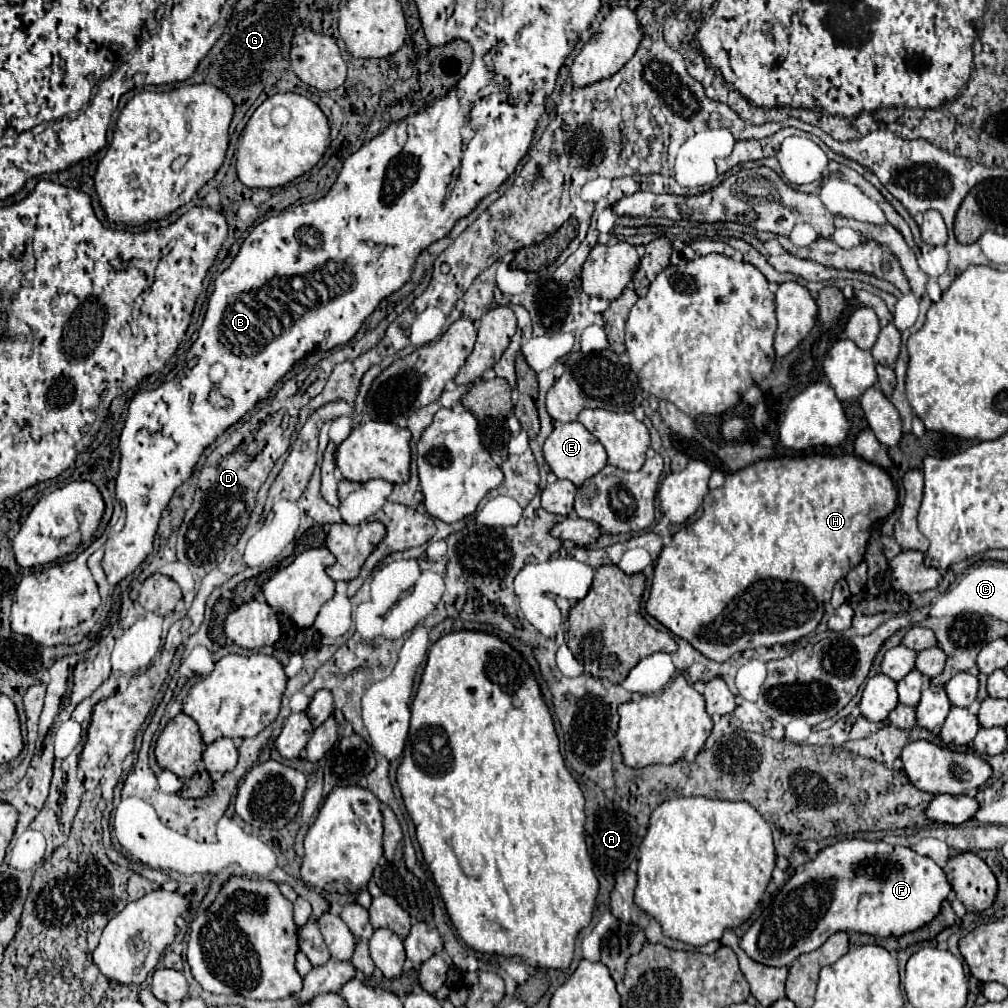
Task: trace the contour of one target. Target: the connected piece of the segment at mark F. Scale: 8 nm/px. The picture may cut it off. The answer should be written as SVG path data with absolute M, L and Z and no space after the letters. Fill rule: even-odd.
M849 838L849 840L841 840L833 846L827 846L825 850L821 850L817 854L815 860L809 860L805 866L803 866L803 872L795 872L791 876L791 880L781 888L781 892L775 894L773 902L771 902L771 908L765 910L753 924L751 928L743 934L741 938L741 948L755 960L755 962L761 962L761 964L767 964L767 966L791 966L791 962L799 956L799 954L805 954L805 952L813 952L817 950L819 946L825 944L825 940L835 934L835 932L861 932L861 934L871 934L871 936L905 936L917 928L923 928L925 924L929 924L929 920L933 920L933 916L937 916L939 908L941 908L941 902L949 896L951 892L951 884L947 882L945 878L945 872L939 868L939 864L927 856L921 856L917 852L913 852L911 848L907 846L891 846L883 840L877 840L877 842L869 842L869 840L859 840L859 838Z

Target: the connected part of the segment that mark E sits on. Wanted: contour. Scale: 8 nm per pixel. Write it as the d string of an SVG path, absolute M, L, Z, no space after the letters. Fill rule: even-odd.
M569 422L569 424L559 424L555 426L555 430L549 434L549 438L543 444L543 454L545 454L545 462L549 464L551 472L561 478L561 480L569 480L575 486L581 486L585 480L589 480L591 476L595 476L601 468L605 468L607 464L607 454L605 448L601 446L601 442L591 436L591 432L579 424L579 422Z

